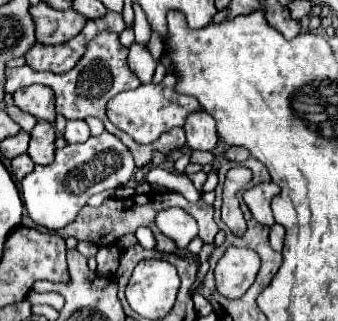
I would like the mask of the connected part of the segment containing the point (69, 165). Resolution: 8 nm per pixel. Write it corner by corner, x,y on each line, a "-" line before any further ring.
110,132
90,136
88,142
68,144
56,150
56,158
50,166
36,166
32,174
22,180
22,200
28,216
50,230
60,230
74,222
86,200
104,190
116,190
134,176
136,164
130,150

